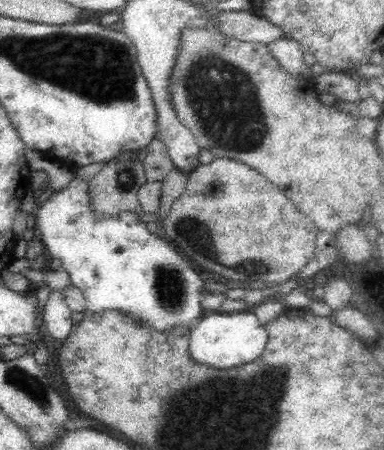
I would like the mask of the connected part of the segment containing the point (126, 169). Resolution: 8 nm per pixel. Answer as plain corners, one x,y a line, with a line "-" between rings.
123,155
107,164
89,182
92,209
107,215
140,206
138,190
148,181
144,164

